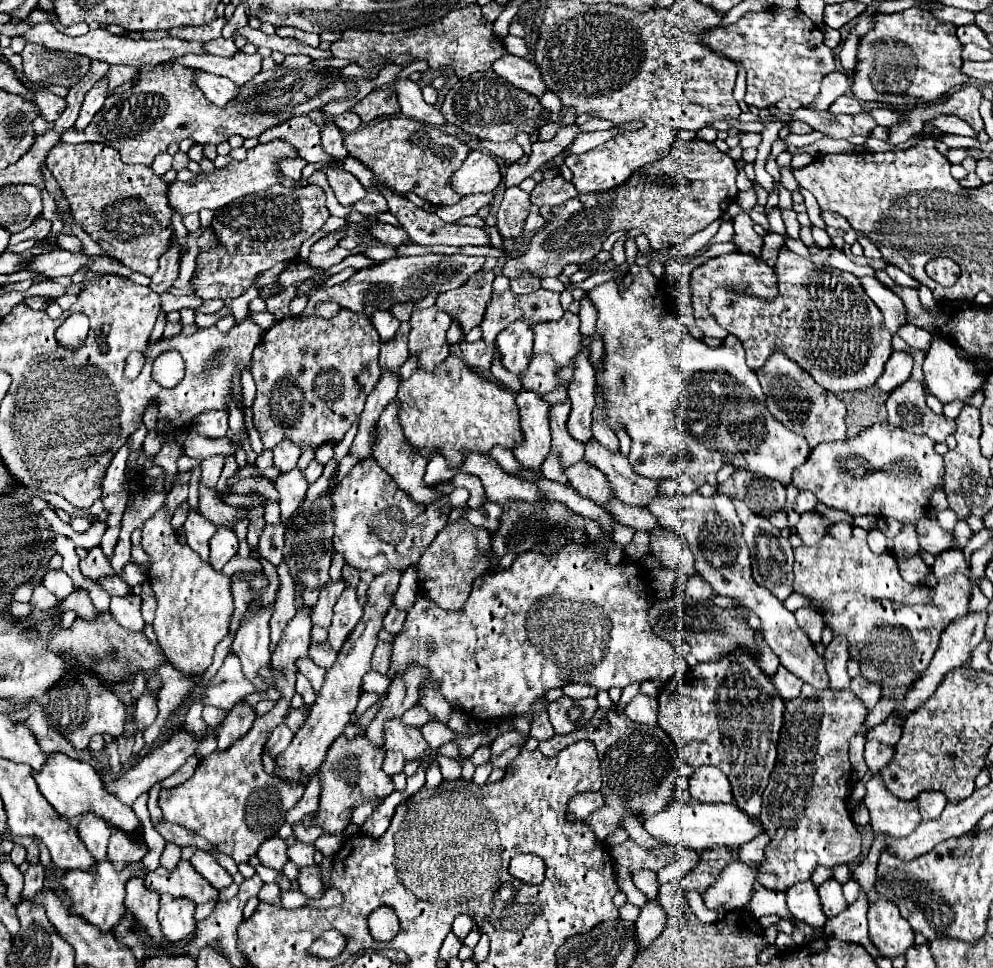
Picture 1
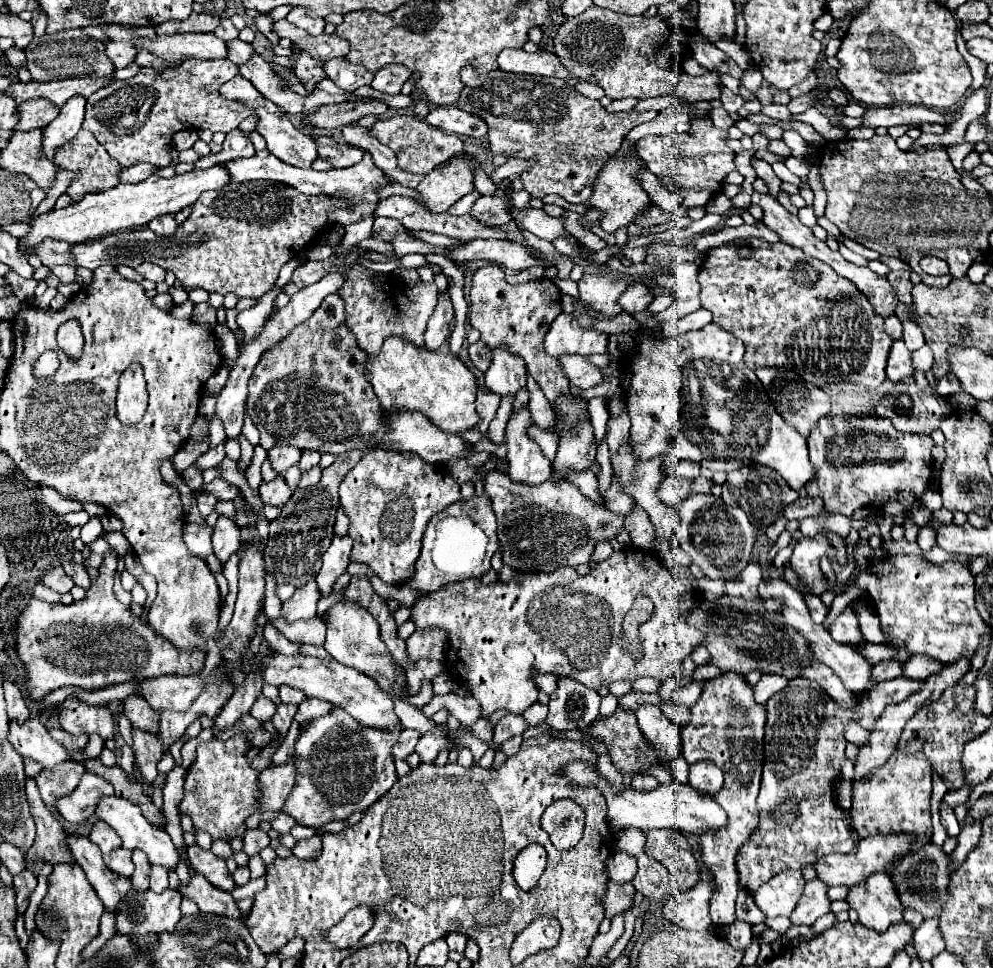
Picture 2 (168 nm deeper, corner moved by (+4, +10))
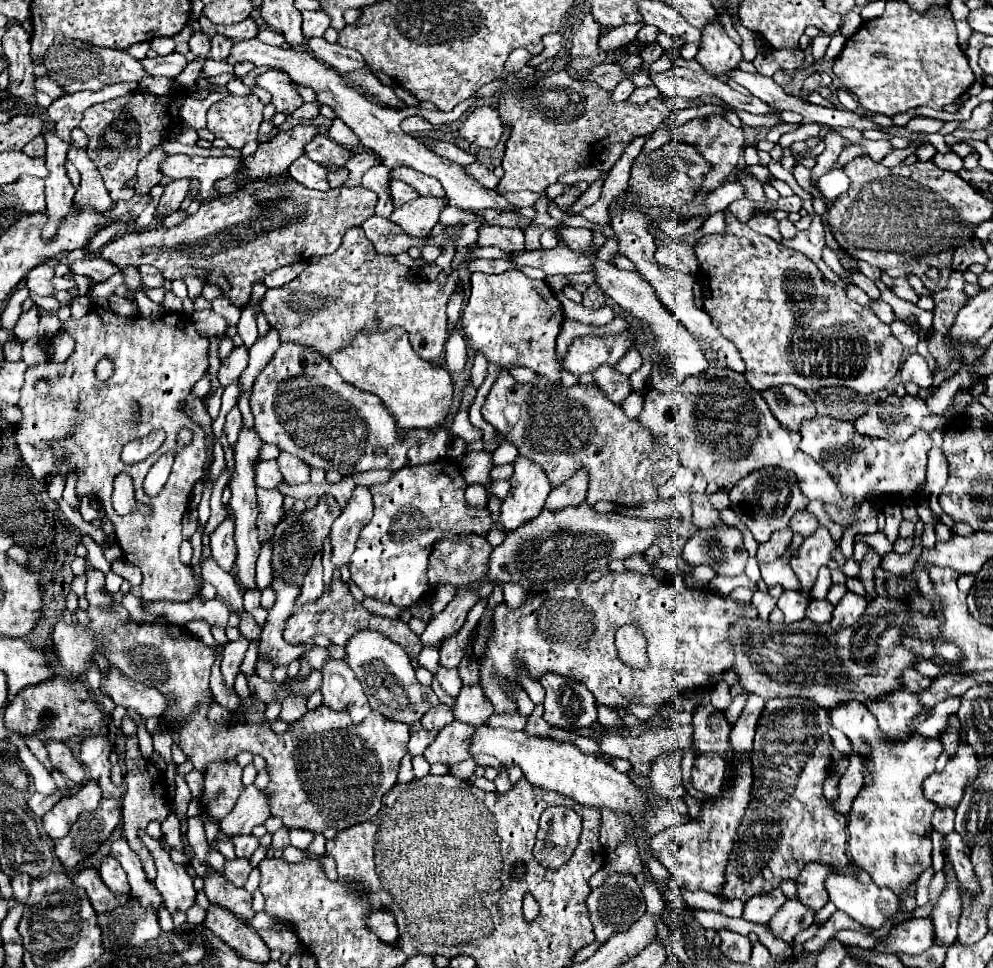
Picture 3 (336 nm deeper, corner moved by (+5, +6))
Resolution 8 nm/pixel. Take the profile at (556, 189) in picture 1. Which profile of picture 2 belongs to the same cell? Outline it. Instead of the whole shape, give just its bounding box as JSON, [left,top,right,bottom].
[455,66,657,204]

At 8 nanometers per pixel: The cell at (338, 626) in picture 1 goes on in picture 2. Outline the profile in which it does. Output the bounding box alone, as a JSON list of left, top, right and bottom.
[325,600,403,700]

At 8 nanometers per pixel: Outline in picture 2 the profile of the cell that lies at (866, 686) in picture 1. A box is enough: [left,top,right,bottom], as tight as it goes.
[873,660,901,682]

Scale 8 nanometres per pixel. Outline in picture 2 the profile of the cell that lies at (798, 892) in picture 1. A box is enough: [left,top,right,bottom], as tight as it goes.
[755,872,805,918]

